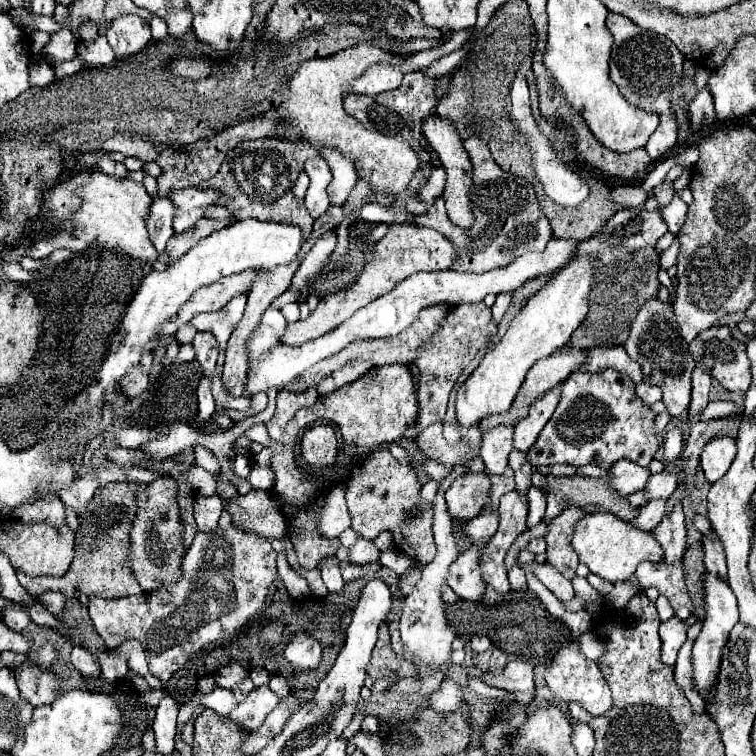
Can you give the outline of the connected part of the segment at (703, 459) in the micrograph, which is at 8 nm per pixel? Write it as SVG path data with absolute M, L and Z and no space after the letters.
M716 437L706 443L702 455L700 455L700 467L704 469L704 475L710 483L718 481L728 467L732 465L736 455L736 443L730 437Z

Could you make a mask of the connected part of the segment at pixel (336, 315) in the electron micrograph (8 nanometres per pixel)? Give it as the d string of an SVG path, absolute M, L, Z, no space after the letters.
M390 225L388 233L372 247L372 251L366 253L366 263L360 271L360 275L354 279L354 283L338 293L326 295L320 299L318 307L310 313L308 319L300 319L296 323L290 323L284 341L286 345L302 345L304 341L310 341L314 337L320 337L332 329L336 329L340 323L344 323L348 317L352 317L358 309L366 307L380 295L388 293L394 289L396 283L404 281L416 271L442 271L450 269L452 261L456 259L456 249L454 245L438 231L428 229L428 227L418 227L418 225Z

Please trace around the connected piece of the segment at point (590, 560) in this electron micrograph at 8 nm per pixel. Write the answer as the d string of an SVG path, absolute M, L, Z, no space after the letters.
M590 513L582 517L572 535L572 549L578 553L580 561L590 569L590 573L610 583L630 579L638 563L642 561L660 563L664 559L664 551L660 543L652 537L652 533L634 529L630 527L630 523L620 521L618 517L608 515L608 513Z

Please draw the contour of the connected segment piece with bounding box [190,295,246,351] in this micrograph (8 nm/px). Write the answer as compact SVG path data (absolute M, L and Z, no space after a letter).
M236 295L230 299L230 303L226 303L226 307L222 311L194 315L190 325L198 331L206 331L206 329L212 331L220 343L220 349L224 351L230 333L234 331L236 323L242 319L244 307L246 307L246 295Z

